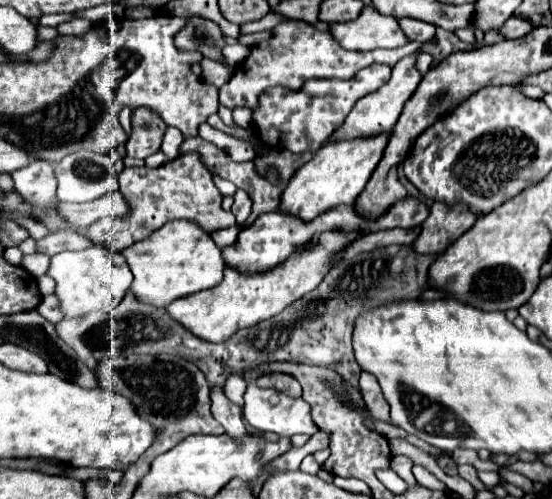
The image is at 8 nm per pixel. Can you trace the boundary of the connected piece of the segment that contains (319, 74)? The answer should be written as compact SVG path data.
M281 21L277 27L271 29L271 39L259 41L251 45L251 53L247 59L235 67L231 79L219 87L219 103L225 107L249 107L253 109L257 105L257 95L267 89L269 85L285 85L289 89L301 89L305 79L349 79L363 67L369 67L371 63L385 63L393 67L401 57L403 51L411 55L421 47L421 43L407 43L397 49L375 49L375 51L347 51L341 45L337 45L329 33L319 31L305 21Z

